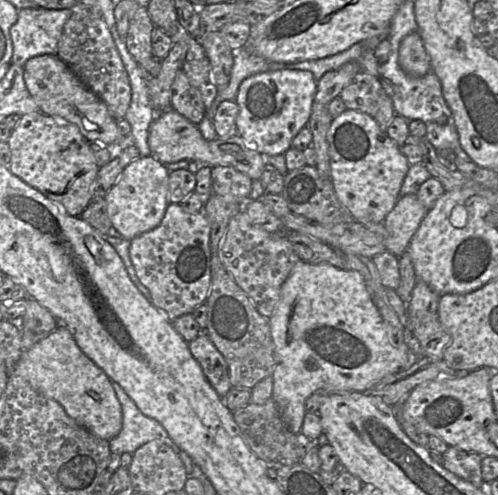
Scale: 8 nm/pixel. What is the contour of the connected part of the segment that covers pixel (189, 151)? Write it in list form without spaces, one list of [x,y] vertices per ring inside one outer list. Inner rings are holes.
[[[168,109],[156,115],[149,127],[147,141],[151,150],[150,156],[155,157],[161,163],[186,160],[187,162],[204,162],[210,168],[229,166],[246,174],[252,180],[260,180],[266,164],[266,158],[257,151],[248,148],[238,134],[229,138],[207,141],[199,131],[198,125],[189,121],[174,109]]]

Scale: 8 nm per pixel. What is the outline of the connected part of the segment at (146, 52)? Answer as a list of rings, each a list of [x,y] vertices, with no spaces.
[[[139,6],[130,21],[129,30],[125,37],[126,47],[138,64],[154,57],[152,52],[154,27],[147,7]]]

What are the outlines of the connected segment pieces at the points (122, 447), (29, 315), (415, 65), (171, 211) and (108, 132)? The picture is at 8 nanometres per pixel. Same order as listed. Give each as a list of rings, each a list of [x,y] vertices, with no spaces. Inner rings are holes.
[[[111,379],[111,384],[122,406],[122,429],[117,436],[109,440],[112,453],[134,453],[142,445],[159,440],[170,446],[182,460],[188,478],[191,477],[194,462],[169,437],[164,427],[155,419],[145,416],[122,386]]]
[[[27,296],[27,308],[23,316],[21,351],[28,350],[39,340],[56,329],[56,317],[35,298]]]
[[[417,31],[402,40],[398,61],[403,71],[412,77],[423,77],[432,71],[430,58]]]
[[[169,203],[161,223],[151,231],[130,241],[129,255],[140,282],[149,290],[153,305],[173,322],[176,318],[193,313],[206,301],[210,290],[211,251],[210,226],[203,211],[186,212],[180,204]]]
[[[57,54],[29,59],[24,66],[24,81],[42,113],[74,124],[89,142],[97,142],[112,149],[134,145],[131,133],[124,136],[120,132],[105,103],[81,82]]]

